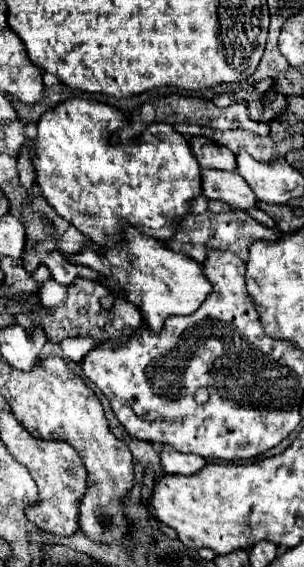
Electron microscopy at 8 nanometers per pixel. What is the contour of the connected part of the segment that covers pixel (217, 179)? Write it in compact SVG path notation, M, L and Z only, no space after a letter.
M203 170L203 196L221 200L233 210L255 210L259 202L251 186L237 172L219 170Z

